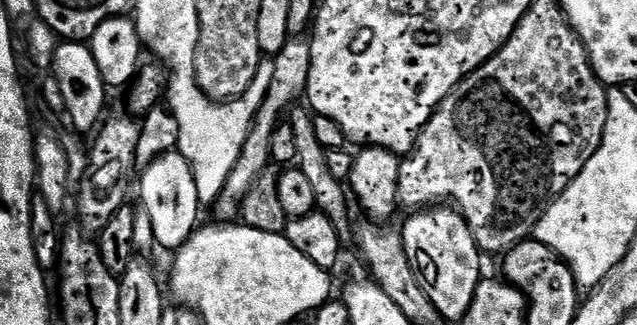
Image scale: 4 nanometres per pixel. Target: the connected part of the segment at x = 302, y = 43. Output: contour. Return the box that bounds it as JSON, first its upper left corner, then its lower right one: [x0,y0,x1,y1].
[215,38,311,222]

